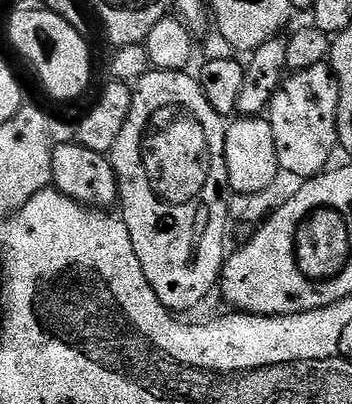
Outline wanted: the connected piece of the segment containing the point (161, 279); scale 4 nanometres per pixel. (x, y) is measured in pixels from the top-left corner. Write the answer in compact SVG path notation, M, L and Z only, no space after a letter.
M155 68L142 75L134 83L130 116L126 116L126 124L122 124L110 155L120 193L118 210L130 232L138 264L142 264L154 296L170 312L192 310L211 290L215 291L226 257L224 229L228 226L230 194L224 155L226 122L210 108L199 77L190 75L183 70Z

